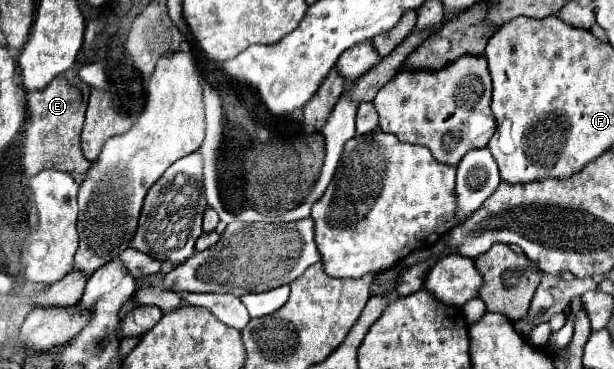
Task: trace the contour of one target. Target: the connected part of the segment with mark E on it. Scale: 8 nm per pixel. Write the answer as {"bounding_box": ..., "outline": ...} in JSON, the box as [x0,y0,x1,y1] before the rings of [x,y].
{"bounding_box":[23,69,91,177],"outline":[[[69,69],[57,75],[45,89],[29,91],[27,93],[27,113],[29,123],[25,129],[25,143],[23,143],[23,169],[27,177],[37,175],[45,169],[57,169],[65,173],[87,173],[89,161],[83,157],[79,147],[81,141],[81,127],[85,119],[85,109],[89,101],[91,87],[81,81],[77,69]]]}

